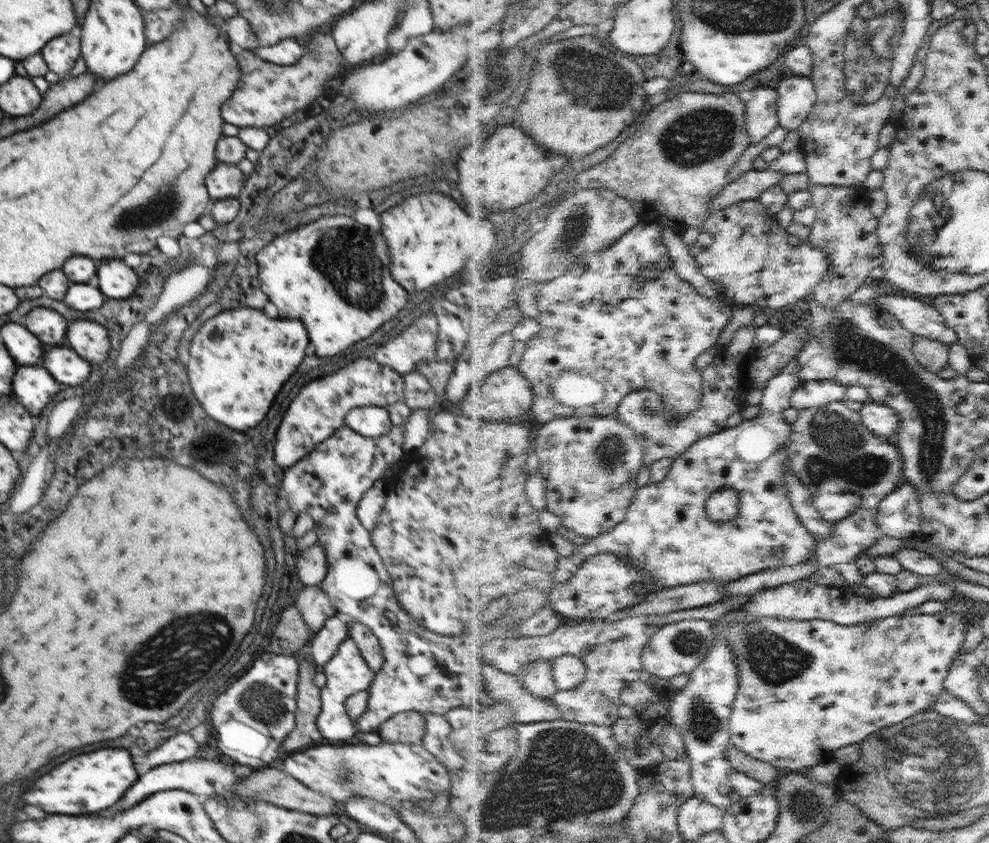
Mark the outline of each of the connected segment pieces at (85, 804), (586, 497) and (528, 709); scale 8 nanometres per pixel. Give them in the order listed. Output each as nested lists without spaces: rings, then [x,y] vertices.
[[[104,748],[92,754],[74,756],[56,770],[44,774],[36,780],[34,788],[24,794],[24,800],[26,804],[34,804],[50,814],[90,814],[114,806],[136,780],[138,772],[130,752],[120,748]]]
[[[618,414],[608,417],[585,415],[562,416],[539,431],[534,451],[541,458],[548,481],[549,509],[560,516],[564,525],[582,536],[598,538],[624,522],[641,490],[639,478],[646,467],[646,449],[638,433],[628,427]]]
[[[487,659],[484,663],[487,692],[497,703],[510,703],[516,707],[517,722],[534,723],[562,718],[556,700],[544,699],[532,694],[520,676],[496,668]]]

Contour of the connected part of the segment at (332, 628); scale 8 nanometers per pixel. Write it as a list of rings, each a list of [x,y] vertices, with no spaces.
[[[339,614],[326,620],[324,627],[312,638],[305,653],[314,664],[325,665],[348,639],[347,619]]]

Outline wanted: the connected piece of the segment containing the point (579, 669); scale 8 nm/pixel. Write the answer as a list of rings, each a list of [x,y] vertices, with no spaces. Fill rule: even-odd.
[[[568,654],[552,662],[554,678],[561,691],[578,689],[588,678],[589,667],[578,656]]]

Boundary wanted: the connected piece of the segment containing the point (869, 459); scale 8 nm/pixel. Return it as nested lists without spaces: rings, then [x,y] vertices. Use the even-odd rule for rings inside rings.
[[[836,401],[826,406],[801,409],[799,419],[793,424],[794,434],[790,443],[791,466],[814,493],[815,503],[824,518],[839,523],[848,518],[857,508],[878,510],[882,501],[889,497],[904,481],[905,459],[895,439],[876,435],[866,426],[861,411],[848,408],[845,401]]]

